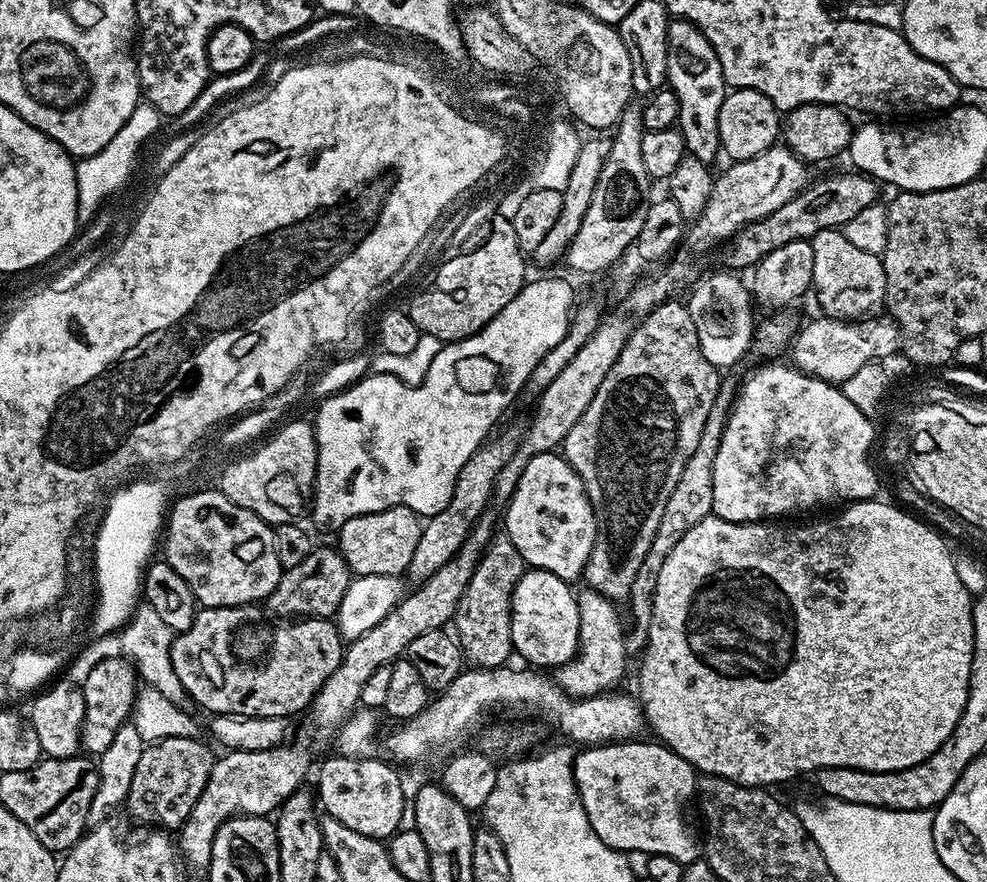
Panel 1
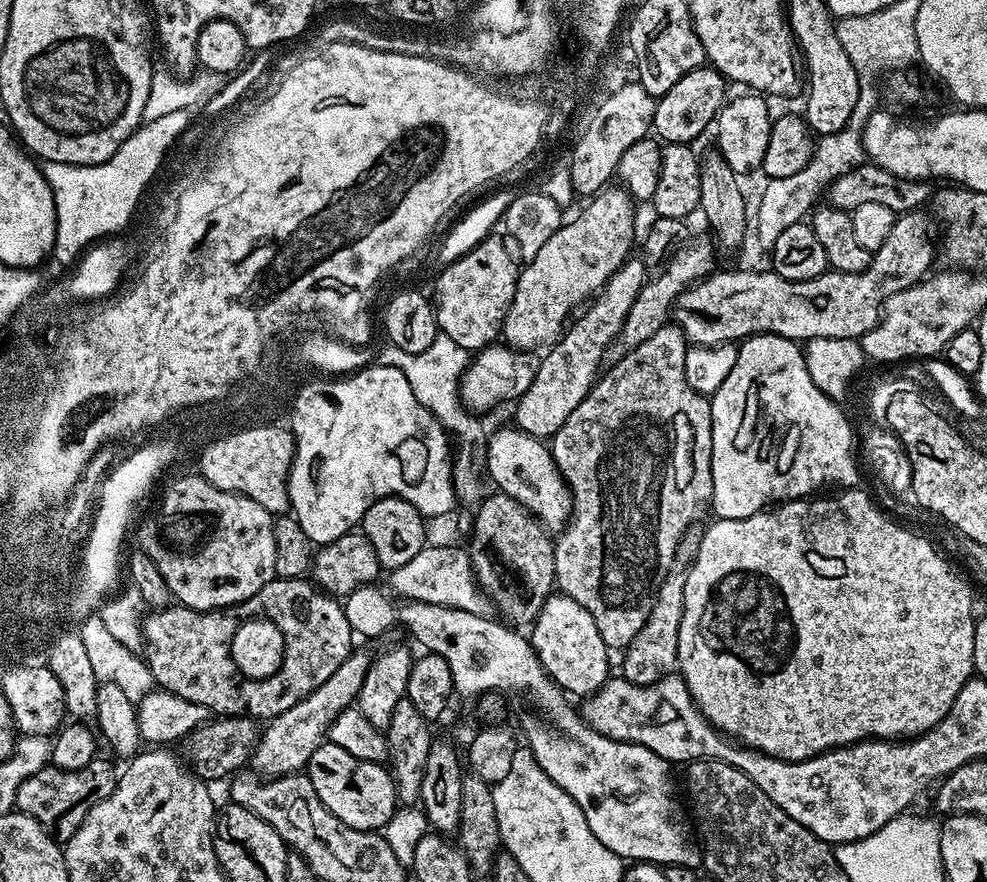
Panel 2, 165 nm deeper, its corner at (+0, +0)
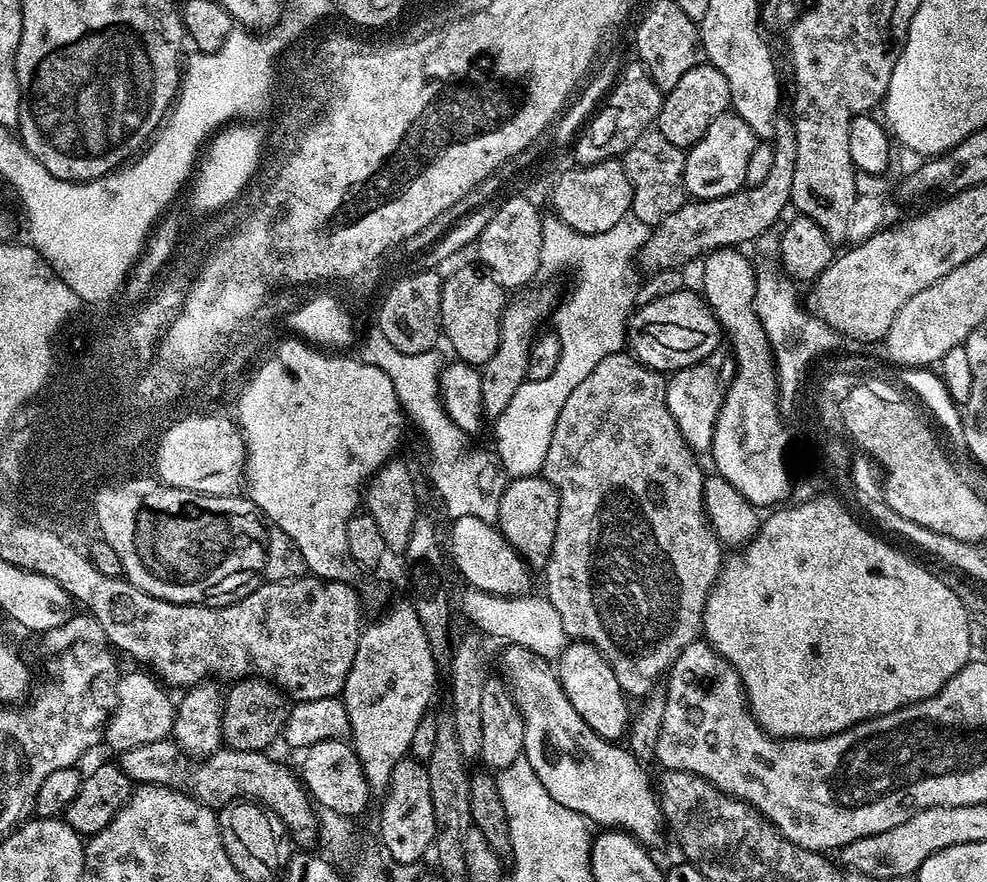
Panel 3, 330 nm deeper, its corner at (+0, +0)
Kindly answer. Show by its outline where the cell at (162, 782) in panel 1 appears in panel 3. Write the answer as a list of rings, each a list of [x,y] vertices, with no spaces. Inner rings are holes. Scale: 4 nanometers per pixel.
[[[240,678],[231,685],[232,689],[227,689],[224,697],[224,709],[222,710],[222,738],[227,747],[234,750],[246,750],[247,752],[262,752],[271,749],[271,744],[275,740],[281,739],[284,723],[288,720],[290,711],[289,705],[284,705],[286,701],[285,693],[270,680],[263,678]]]

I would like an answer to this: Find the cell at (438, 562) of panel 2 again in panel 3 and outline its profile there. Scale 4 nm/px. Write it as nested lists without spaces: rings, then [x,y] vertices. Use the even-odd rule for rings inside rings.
[[[469,586],[464,590],[464,597],[461,598],[460,604],[464,607],[469,622],[477,624],[481,628],[479,631],[485,637],[493,636],[496,640],[504,640],[503,642],[517,644],[526,650],[534,650],[534,654],[538,654],[550,662],[559,661],[564,647],[570,642],[570,637],[562,626],[562,618],[558,614],[558,610],[554,610],[547,595],[499,596],[496,593],[484,592]]]

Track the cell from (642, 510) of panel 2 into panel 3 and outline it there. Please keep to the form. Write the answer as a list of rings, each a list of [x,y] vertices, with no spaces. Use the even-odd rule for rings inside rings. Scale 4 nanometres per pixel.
[[[627,351],[615,352],[594,370],[566,398],[566,406],[562,406],[562,414],[558,414],[558,422],[554,422],[554,434],[550,434],[550,450],[546,450],[546,462],[543,475],[558,490],[560,509],[558,510],[558,530],[554,534],[554,546],[548,564],[542,569],[544,588],[548,601],[558,610],[562,618],[562,626],[572,640],[585,640],[593,644],[605,656],[614,670],[614,678],[618,678],[618,686],[629,697],[643,698],[657,691],[662,677],[672,671],[672,664],[679,658],[680,652],[690,642],[694,642],[704,627],[704,607],[708,595],[722,567],[722,544],[717,539],[708,516],[704,511],[703,486],[705,470],[700,469],[697,453],[689,448],[682,438],[678,426],[668,409],[666,402],[666,380],[661,373],[648,368],[641,360]]]

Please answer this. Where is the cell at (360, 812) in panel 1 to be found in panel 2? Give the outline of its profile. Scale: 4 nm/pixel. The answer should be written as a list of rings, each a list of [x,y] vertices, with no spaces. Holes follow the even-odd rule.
[[[327,742],[318,746],[310,758],[306,774],[318,790],[318,798],[346,826],[363,832],[383,830],[397,812],[396,784],[392,773],[384,764],[375,764],[362,758],[354,758],[342,746],[334,746]]]

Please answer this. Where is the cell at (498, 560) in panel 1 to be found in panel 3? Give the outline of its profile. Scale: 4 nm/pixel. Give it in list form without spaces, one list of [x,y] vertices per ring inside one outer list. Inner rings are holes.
[[[543,474],[517,476],[505,483],[494,524],[504,536],[505,542],[520,555],[529,569],[542,570],[548,564],[554,546],[554,534],[558,530],[559,509],[558,490]]]

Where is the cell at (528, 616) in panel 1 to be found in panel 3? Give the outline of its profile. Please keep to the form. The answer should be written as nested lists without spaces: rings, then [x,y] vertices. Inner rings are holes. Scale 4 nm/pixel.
[[[572,640],[564,647],[558,661],[560,685],[570,698],[570,706],[582,714],[582,722],[594,730],[603,740],[619,741],[630,727],[629,697],[618,686],[618,678],[614,678],[614,670],[610,662],[593,644],[585,640]]]

